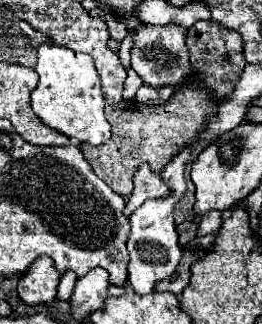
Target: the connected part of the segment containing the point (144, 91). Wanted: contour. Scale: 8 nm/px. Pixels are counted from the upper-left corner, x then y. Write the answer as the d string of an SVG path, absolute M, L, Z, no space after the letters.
M143 84L139 90L137 90L137 100L147 104L147 106L159 106L159 104L165 104L175 92L175 86L159 86L159 88L153 88L153 86L147 86Z

